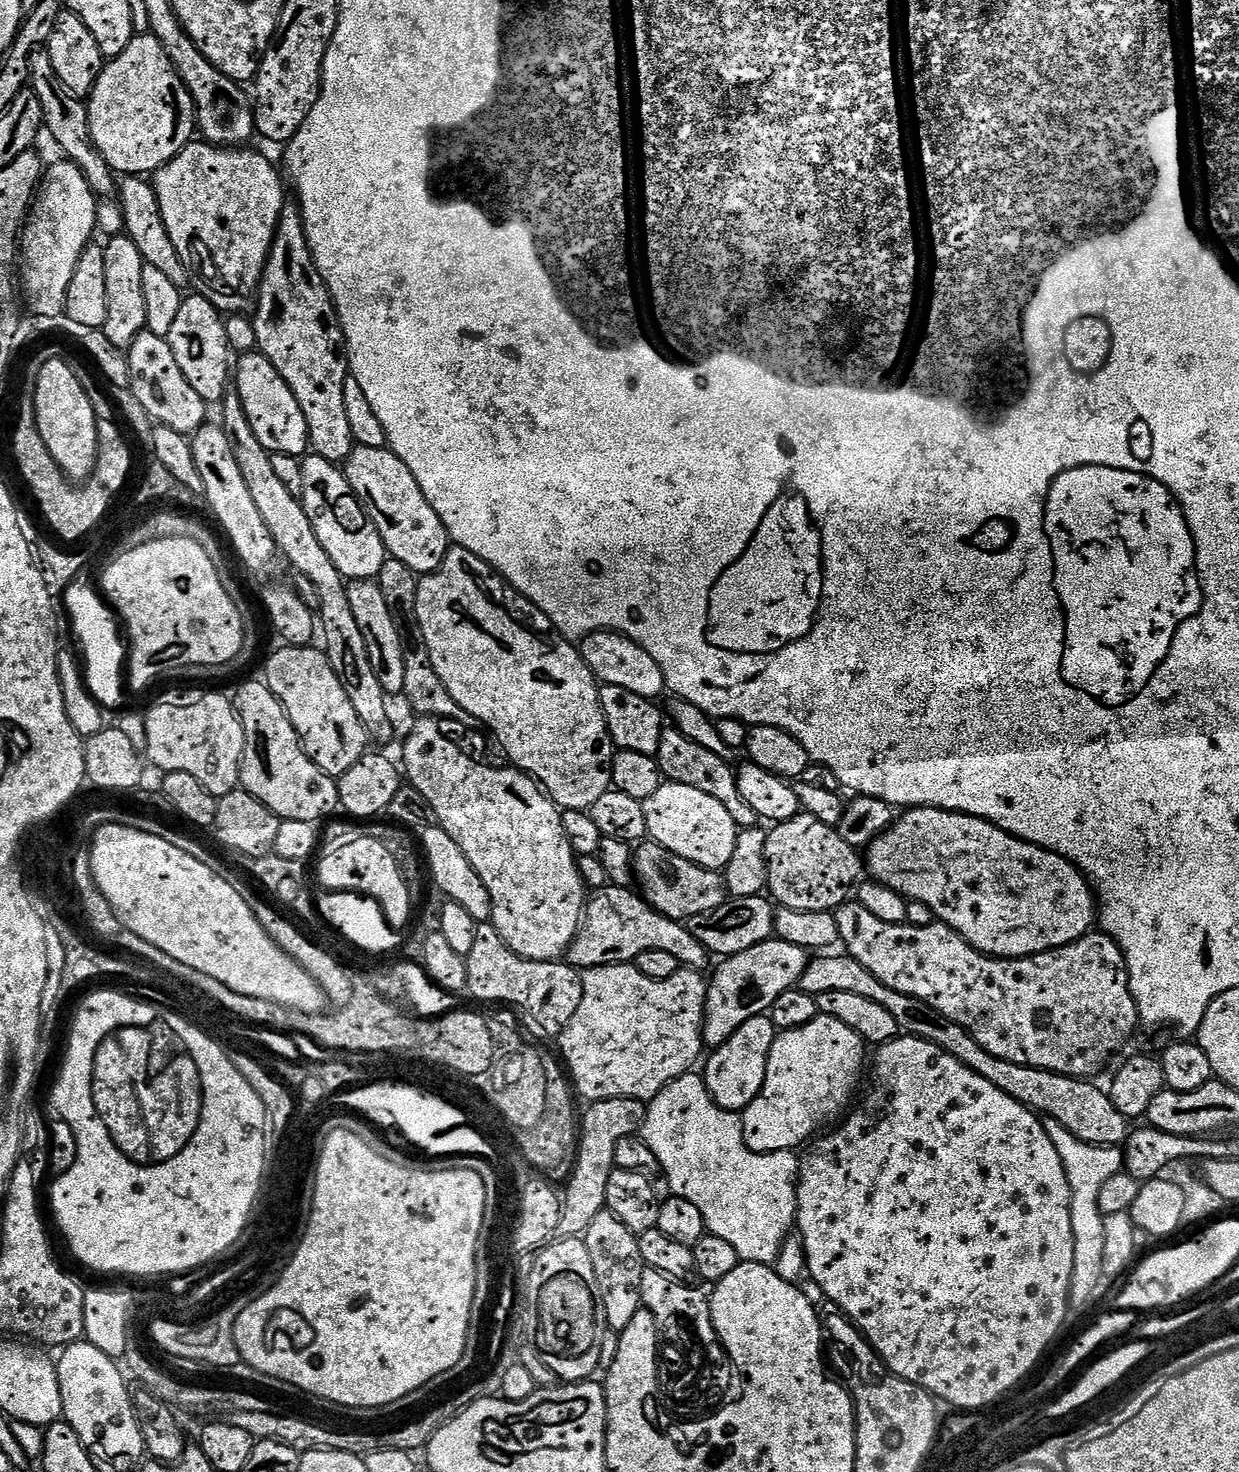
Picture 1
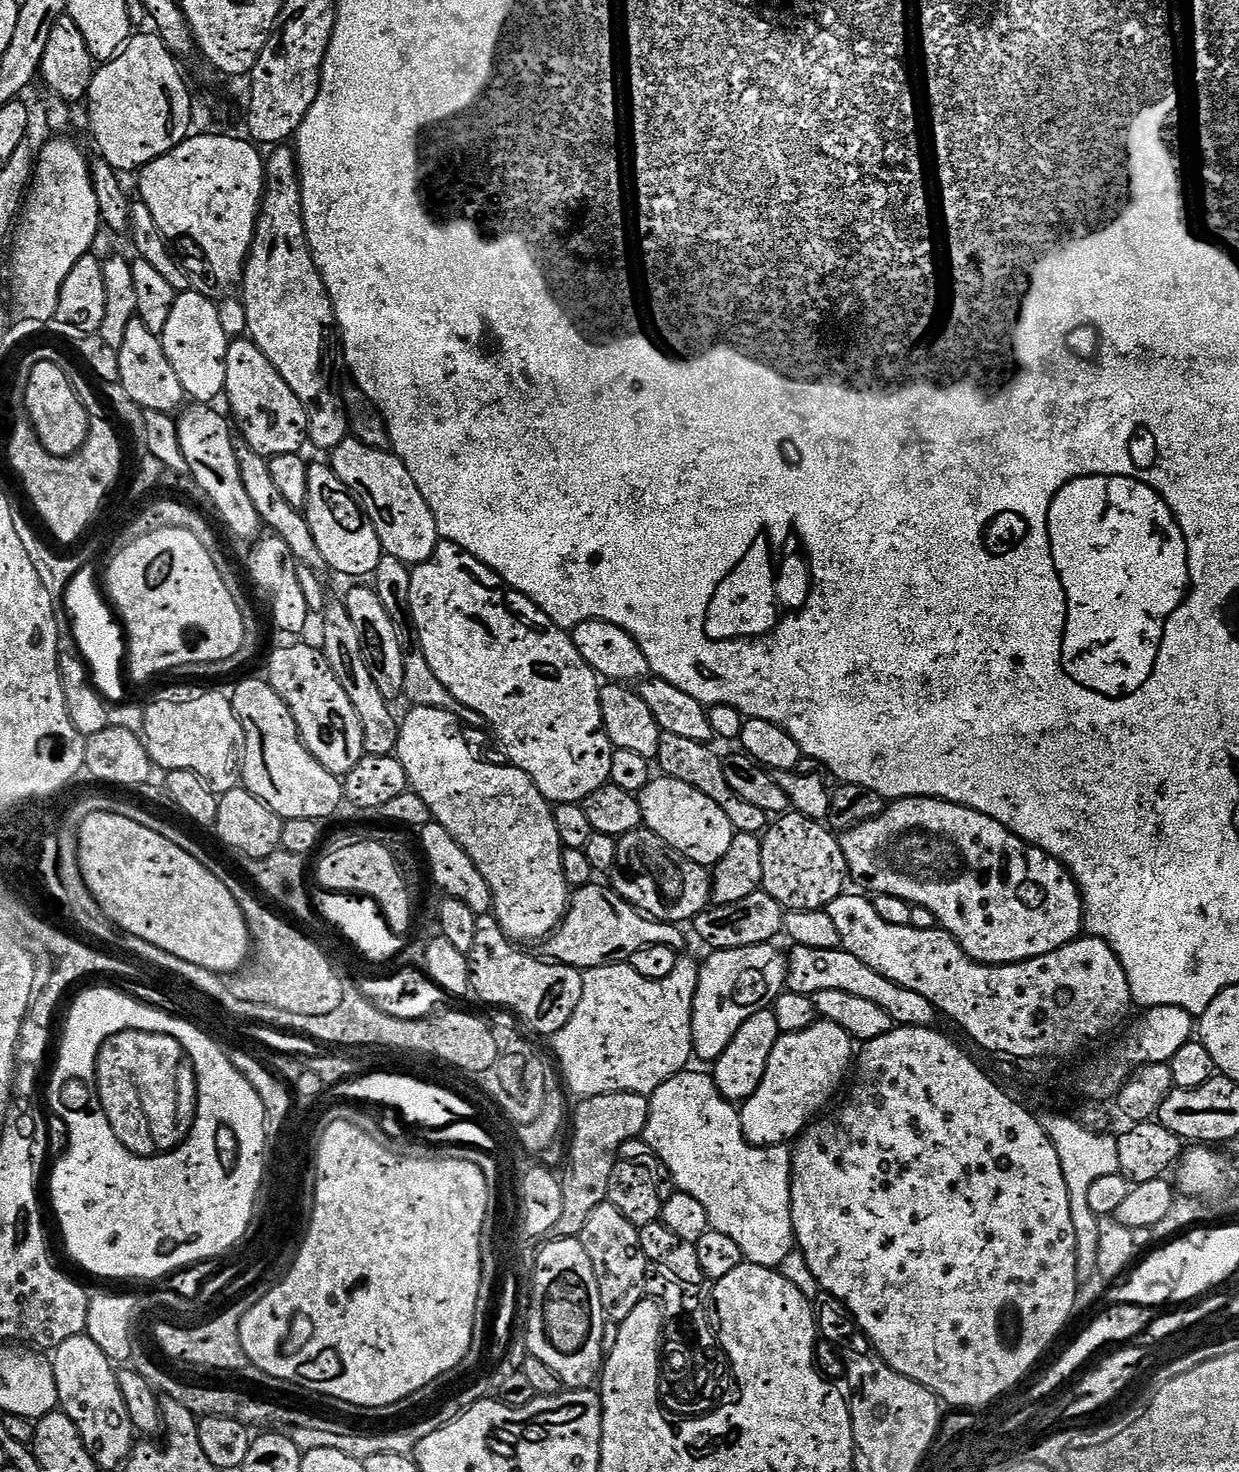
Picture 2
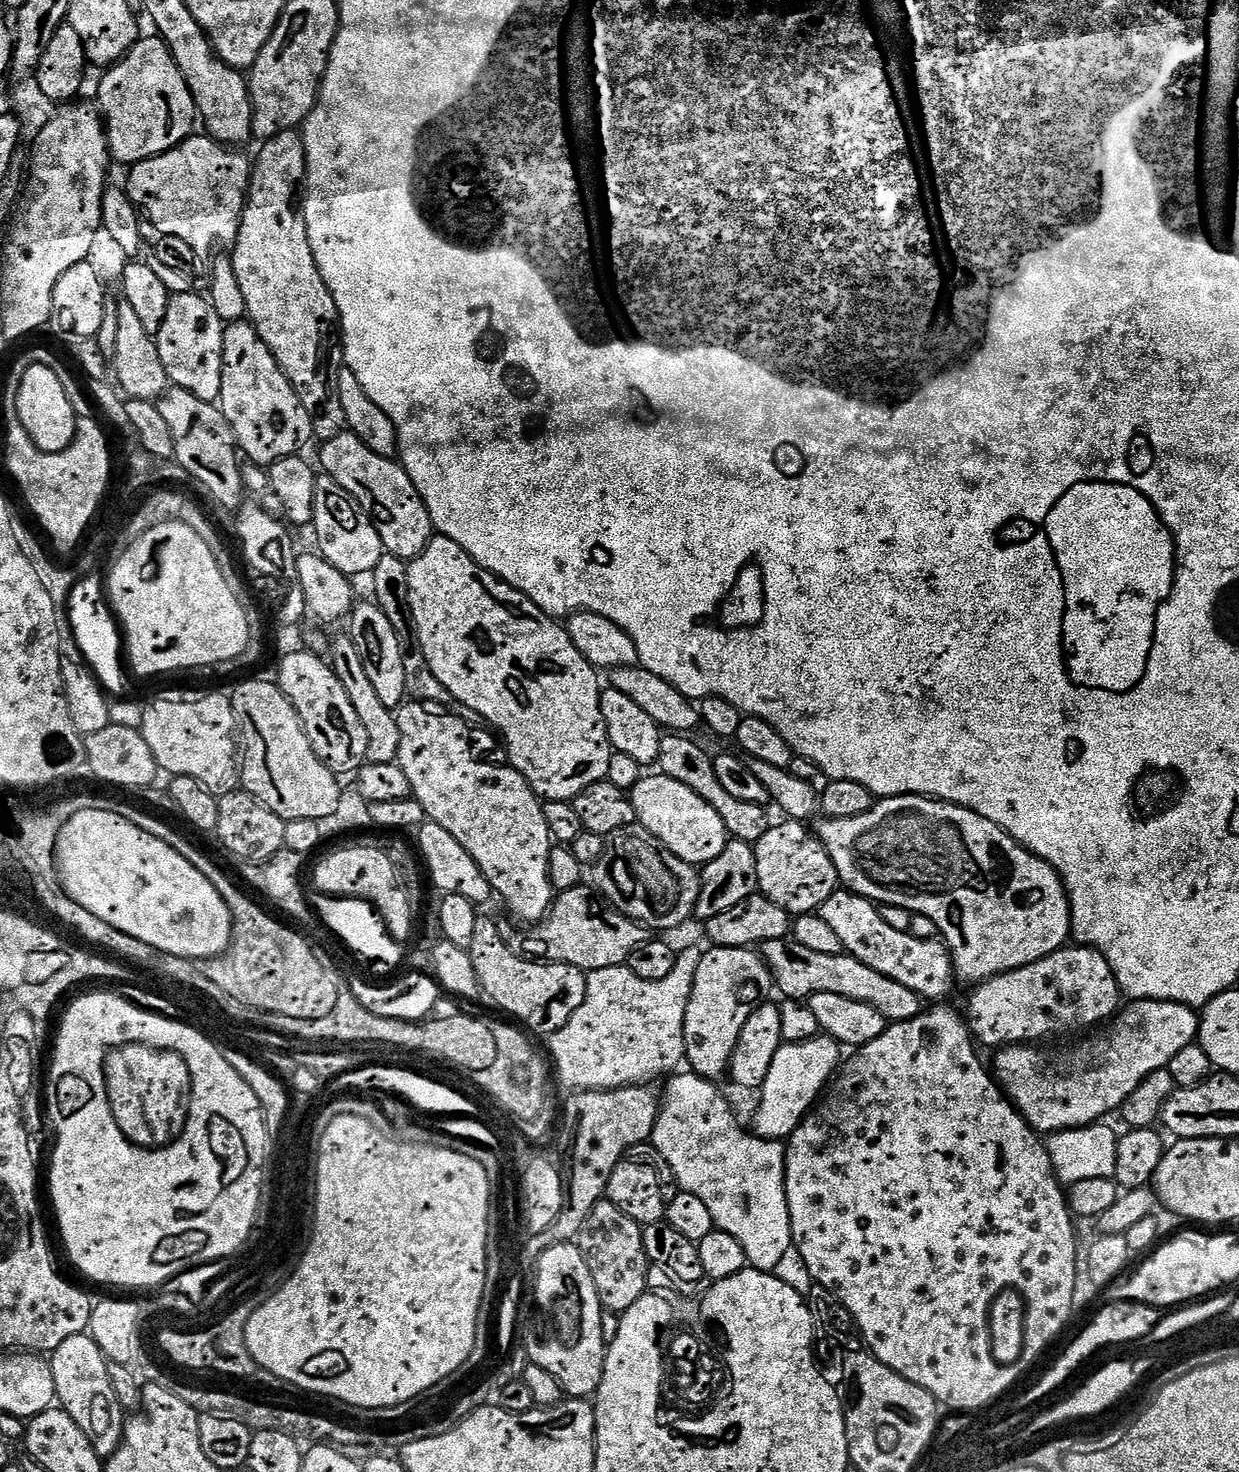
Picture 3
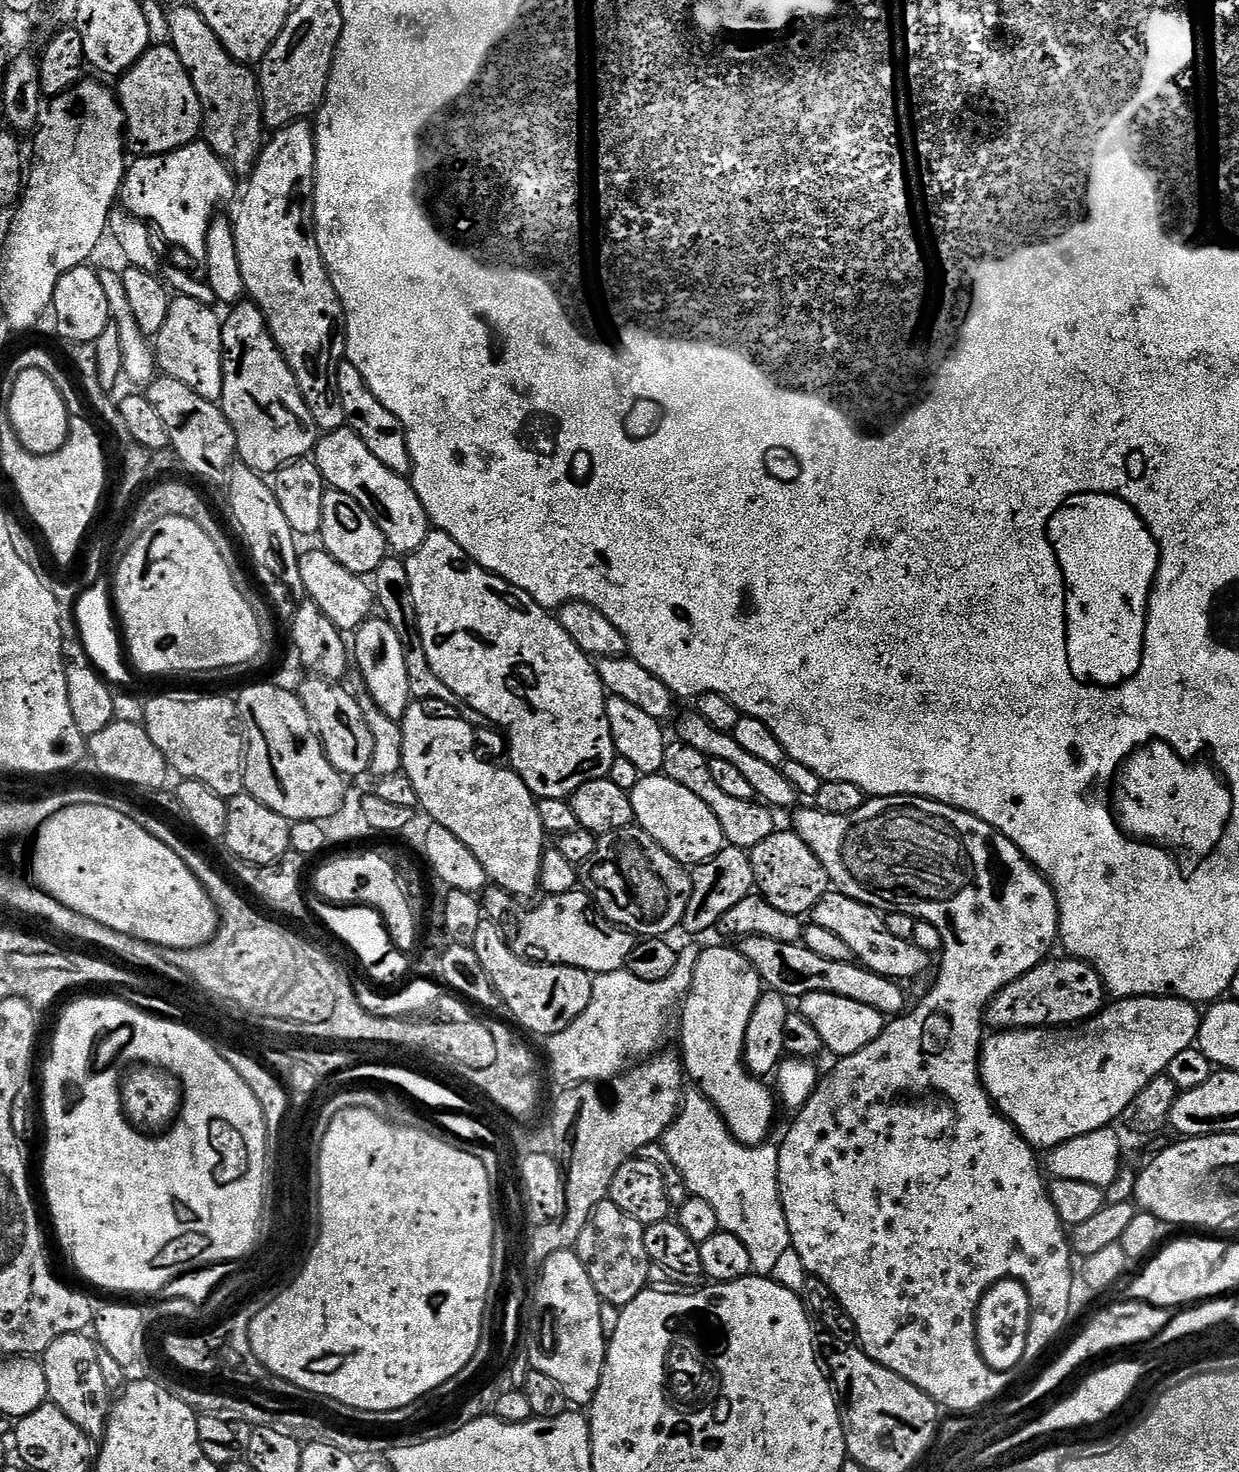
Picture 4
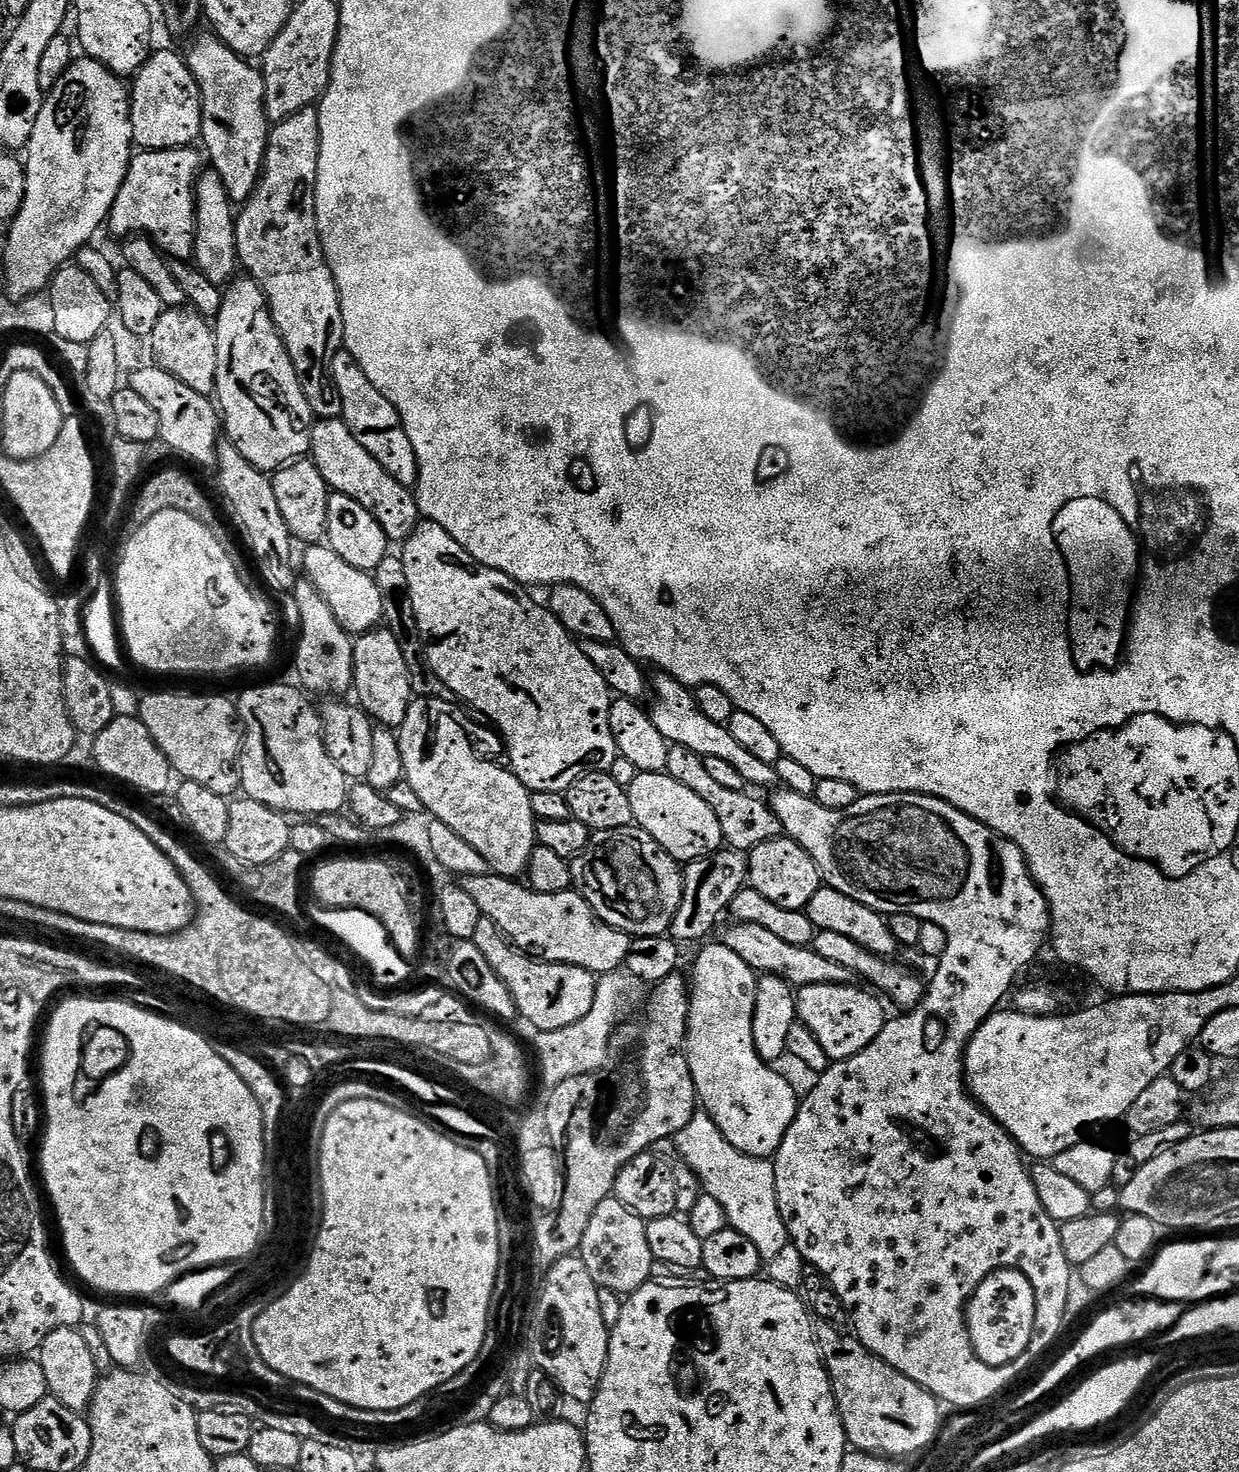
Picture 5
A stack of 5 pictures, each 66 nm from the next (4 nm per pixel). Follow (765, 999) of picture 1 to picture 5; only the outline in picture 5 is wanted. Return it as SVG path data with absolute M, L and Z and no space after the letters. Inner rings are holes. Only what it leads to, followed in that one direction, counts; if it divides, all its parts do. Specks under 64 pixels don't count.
M723 942L705 943L696 956L696 965L690 976L690 995L688 997L688 1035L686 1051L690 1074L694 1078L696 1098L699 1107L722 1130L726 1142L734 1146L734 1150L742 1150L742 1154L762 1158L775 1157L778 1146L782 1146L782 1138L786 1138L786 1130L796 1117L798 1092L780 1072L775 1072L769 1061L756 1053L754 1046L754 1006L756 1005L757 973L752 971L734 950L730 950Z

